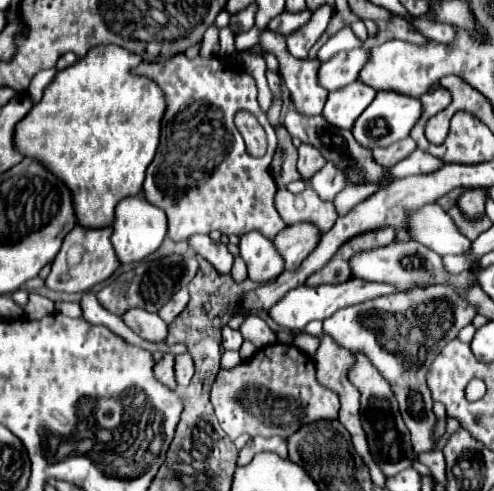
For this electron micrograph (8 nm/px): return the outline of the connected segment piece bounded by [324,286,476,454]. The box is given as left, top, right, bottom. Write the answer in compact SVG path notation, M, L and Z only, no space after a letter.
M432 286L424 290L396 292L342 308L338 314L324 320L324 332L348 350L358 350L370 356L372 364L392 386L402 418L410 430L414 452L422 454L436 448L436 416L432 412L434 400L430 398L430 388L426 386L426 366L434 362L436 352L446 346L446 342L454 340L474 316L476 310L460 300L452 288Z

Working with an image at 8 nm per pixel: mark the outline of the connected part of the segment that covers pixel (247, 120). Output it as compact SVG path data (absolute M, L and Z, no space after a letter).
M238 112L236 114L236 128L240 130L246 148L252 156L264 156L266 152L266 134L264 128L258 124L258 120L250 112Z

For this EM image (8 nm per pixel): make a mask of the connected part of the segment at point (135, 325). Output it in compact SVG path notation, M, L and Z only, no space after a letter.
M134 308L134 310L128 310L124 314L124 322L142 340L156 342L156 344L164 344L166 342L168 324L162 318L158 318L158 314L150 314L150 312L142 310L142 308Z

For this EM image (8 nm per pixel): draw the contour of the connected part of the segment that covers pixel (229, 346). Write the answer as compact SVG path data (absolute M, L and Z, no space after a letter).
M230 326L222 328L222 346L226 350L240 350L242 342L244 342L244 338L242 338L242 334L238 330L234 330Z

